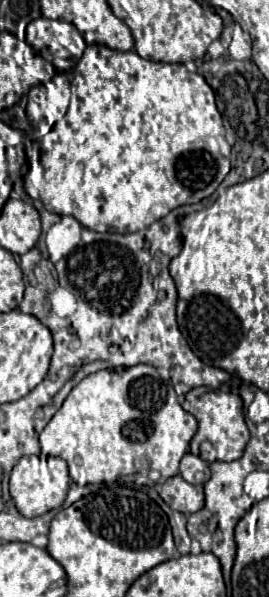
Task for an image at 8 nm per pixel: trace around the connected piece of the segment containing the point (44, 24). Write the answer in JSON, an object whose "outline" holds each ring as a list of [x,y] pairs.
{"outline":[[[45,17],[28,24],[26,42],[39,51],[43,59],[53,63],[57,72],[71,70],[86,48],[86,42],[75,26]]]}

